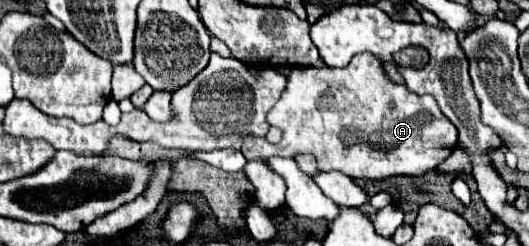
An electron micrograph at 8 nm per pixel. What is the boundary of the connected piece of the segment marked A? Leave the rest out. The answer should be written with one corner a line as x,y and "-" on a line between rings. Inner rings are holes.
358,54
346,68
294,68
288,74
286,90
278,106
270,112
270,122
282,130
282,142
270,144
262,140
246,140
242,154
246,160
270,158
270,156
296,156
302,152
312,154
318,160
320,172
338,170
348,178
384,180
390,176
418,176
434,170
442,164
456,146
458,130
440,112
432,96
418,96
408,92
406,86
398,86
386,78
382,62
368,54
-
446,136
454,138
454,144
446,144

